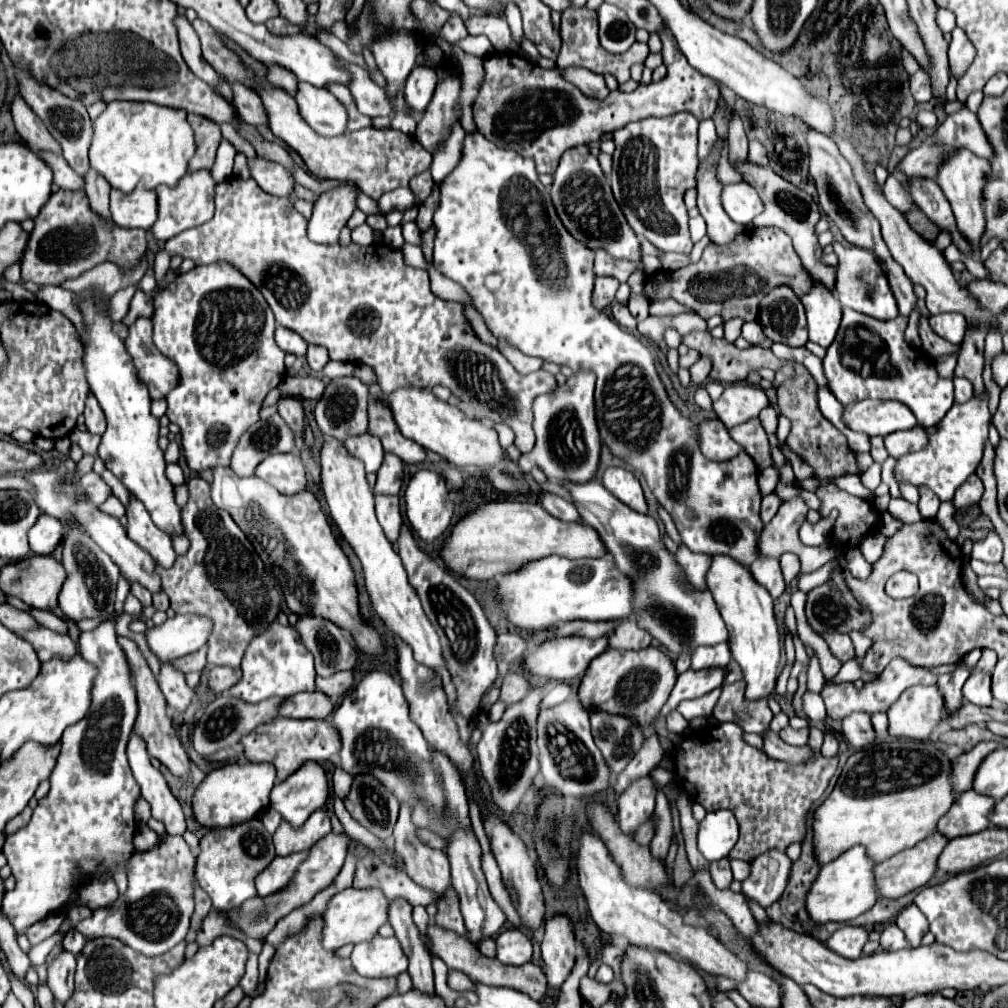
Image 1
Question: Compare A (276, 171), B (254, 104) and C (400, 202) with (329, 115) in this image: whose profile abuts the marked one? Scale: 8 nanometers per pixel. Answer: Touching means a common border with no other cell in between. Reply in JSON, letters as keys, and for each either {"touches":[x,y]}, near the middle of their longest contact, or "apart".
{"A":"apart","B":"apart","C":"apart"}

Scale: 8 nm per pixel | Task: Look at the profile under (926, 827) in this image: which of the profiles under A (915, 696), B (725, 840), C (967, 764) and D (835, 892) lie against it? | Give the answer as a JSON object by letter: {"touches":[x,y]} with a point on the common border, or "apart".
{"A":{"touches":[910,739]},"B":"apart","C":{"touches":[949,779]},"D":{"touches":[848,849]}}

